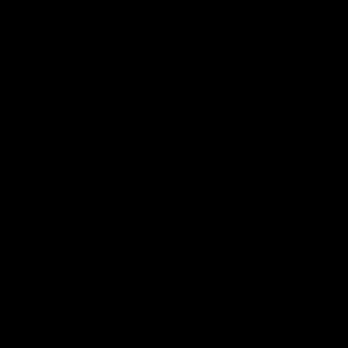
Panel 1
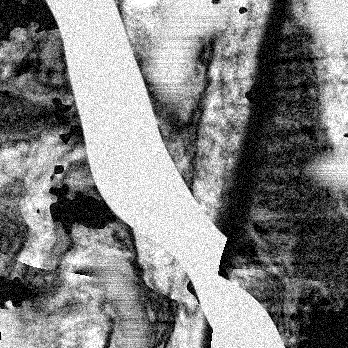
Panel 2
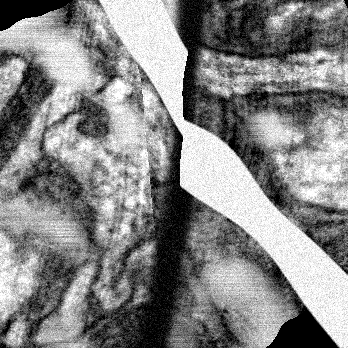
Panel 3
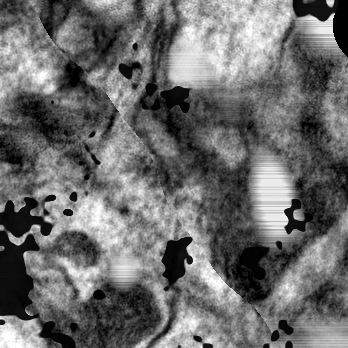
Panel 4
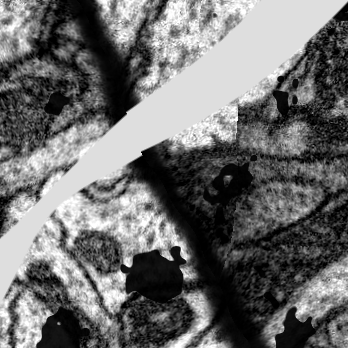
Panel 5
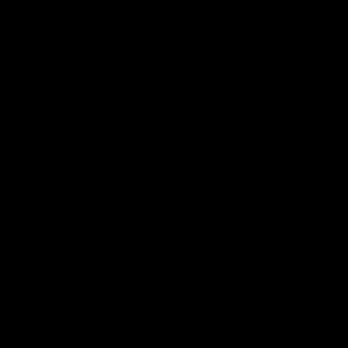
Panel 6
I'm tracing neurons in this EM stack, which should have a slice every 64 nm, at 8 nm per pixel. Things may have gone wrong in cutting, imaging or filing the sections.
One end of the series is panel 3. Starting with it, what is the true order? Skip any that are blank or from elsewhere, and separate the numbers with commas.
3, 5, 4, 2

